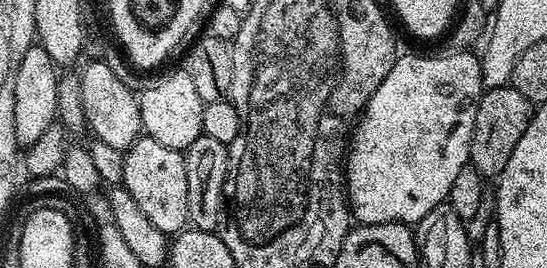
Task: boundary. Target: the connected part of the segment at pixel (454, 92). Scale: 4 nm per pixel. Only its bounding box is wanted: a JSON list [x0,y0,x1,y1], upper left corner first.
[343,49,483,225]

